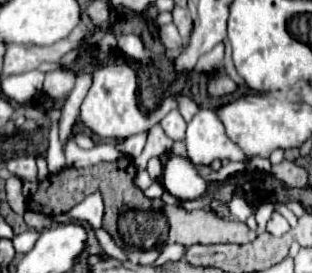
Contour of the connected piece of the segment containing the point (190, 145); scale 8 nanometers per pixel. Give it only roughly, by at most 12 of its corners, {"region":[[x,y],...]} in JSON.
{"region":[[214,110],[188,122],[186,150],[194,164],[234,160],[234,142]]}

